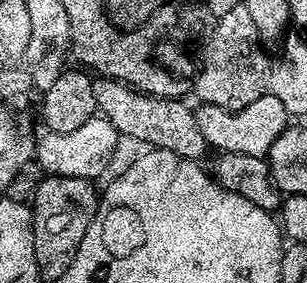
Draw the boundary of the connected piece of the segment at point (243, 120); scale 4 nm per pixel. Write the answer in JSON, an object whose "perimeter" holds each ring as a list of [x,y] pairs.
{"perimeter":[[[271,92],[260,96],[260,100],[252,100],[248,108],[240,108],[237,112],[225,110],[219,106],[200,105],[194,110],[196,124],[204,136],[207,147],[224,154],[242,152],[244,156],[260,156],[266,158],[269,155],[272,144],[281,136],[288,125],[288,115],[284,104]]]}

